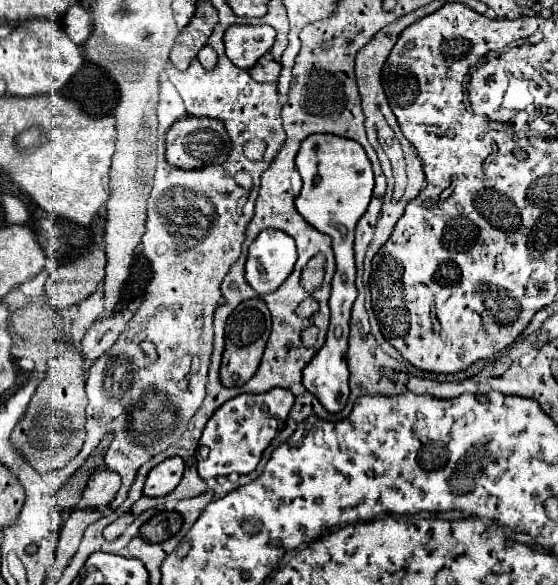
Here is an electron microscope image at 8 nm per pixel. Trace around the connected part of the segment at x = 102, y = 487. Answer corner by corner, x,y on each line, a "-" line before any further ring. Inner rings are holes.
109,468
95,470
83,490
83,504
89,508
107,506
115,498
117,490
121,486
121,476

